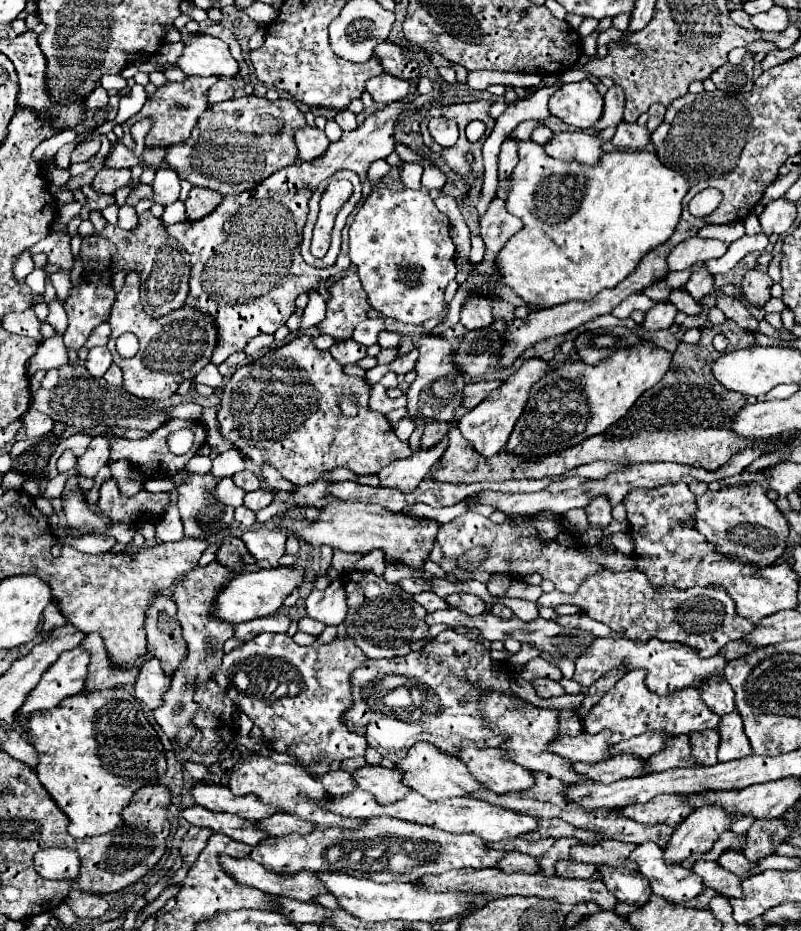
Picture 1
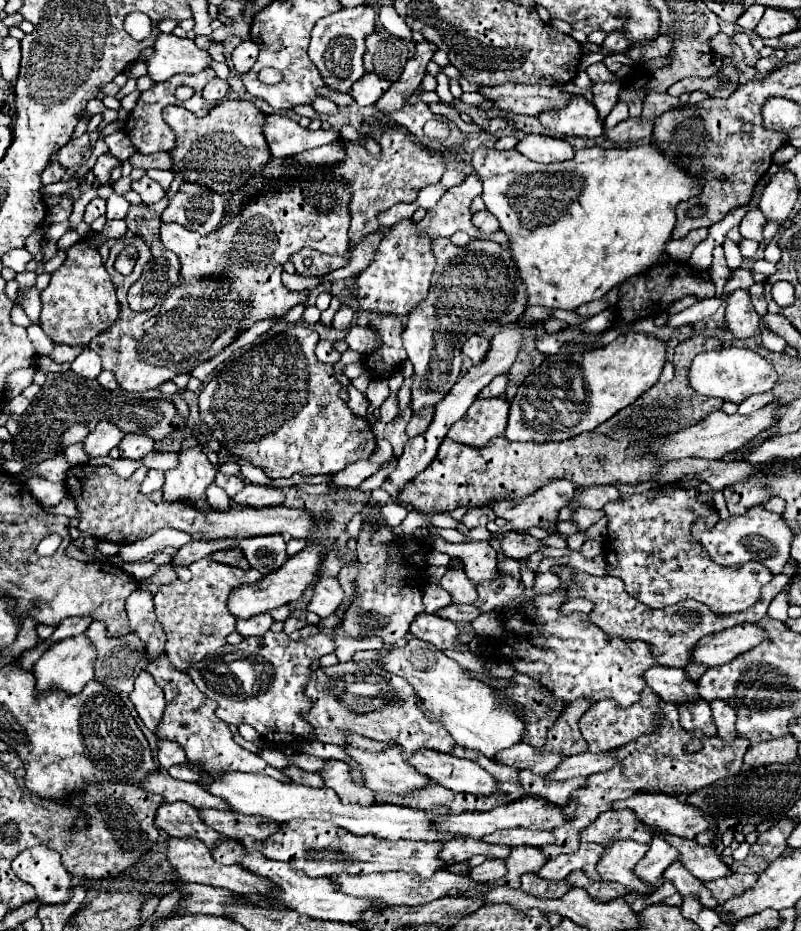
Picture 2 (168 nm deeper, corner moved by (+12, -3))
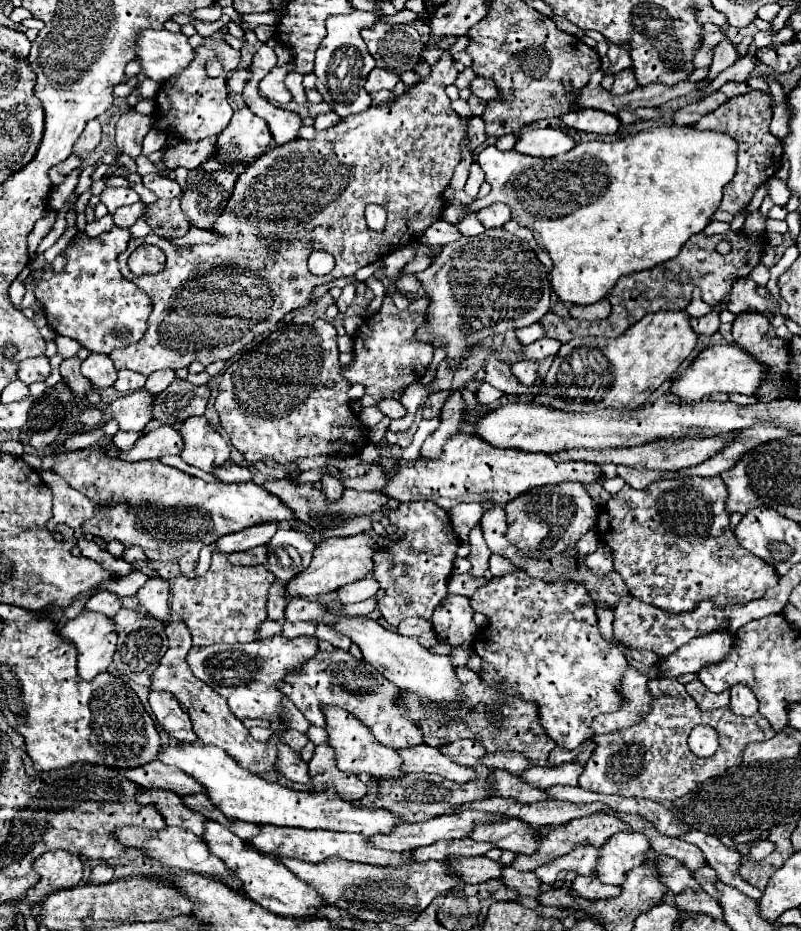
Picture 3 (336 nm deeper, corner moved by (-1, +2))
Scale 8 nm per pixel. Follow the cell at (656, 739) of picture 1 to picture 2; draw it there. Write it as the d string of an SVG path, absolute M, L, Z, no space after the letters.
M581 752L575 756L569 756L561 762L561 768L553 770L553 774L547 774L547 780L569 780L575 776L591 776L595 772L611 770L611 766L617 764L617 758L613 752L601 752L601 754L591 754L591 752Z

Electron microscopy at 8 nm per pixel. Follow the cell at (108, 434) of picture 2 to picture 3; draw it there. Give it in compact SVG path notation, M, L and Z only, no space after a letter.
M146 389L124 395L110 403L110 415L118 419L120 431L142 431L152 421L154 395Z

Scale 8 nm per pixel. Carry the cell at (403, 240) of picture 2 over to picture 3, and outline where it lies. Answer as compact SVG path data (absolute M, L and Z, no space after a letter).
M408 273L408 275L400 275L400 279L396 281L394 289L398 289L400 293L404 293L406 297L414 299L414 297L418 297L418 291L420 291L420 283L418 283L418 279L416 279L412 273Z

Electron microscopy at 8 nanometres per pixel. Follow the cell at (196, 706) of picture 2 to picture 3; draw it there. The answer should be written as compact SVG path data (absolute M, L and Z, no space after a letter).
M178 621L178 623L168 623L166 625L166 635L170 639L170 647L166 651L166 655L162 657L158 669L152 675L152 691L166 691L170 695L174 695L174 699L178 699L180 707L190 715L194 733L198 735L198 739L204 745L216 745L222 747L240 767L248 769L248 771L260 771L260 773L270 773L276 771L274 769L274 761L276 761L276 739L268 739L268 741L256 741L250 731L242 725L242 721L230 711L228 701L218 695L212 687L208 687L206 683L202 683L200 679L194 679L188 663L186 663L186 655L192 647L192 637L188 627Z

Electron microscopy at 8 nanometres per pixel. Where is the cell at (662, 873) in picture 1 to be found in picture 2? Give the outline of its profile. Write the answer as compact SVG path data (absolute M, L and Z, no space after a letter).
M619 840L617 844L611 844L603 852L603 856L597 864L597 870L601 872L603 880L619 882L627 890L633 890L639 894L651 892L651 888L633 872L637 862L645 856L647 848L649 848L649 844L639 844L635 840Z

